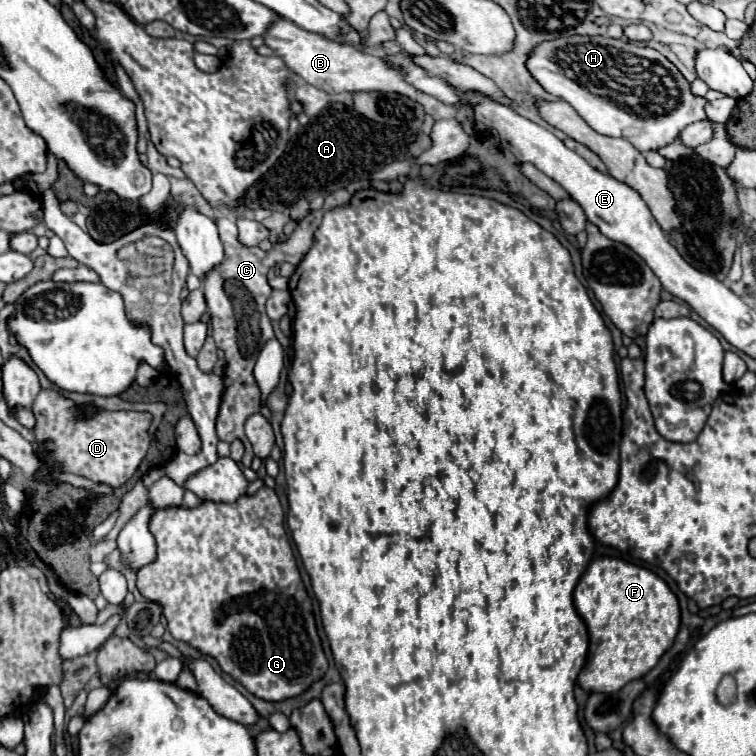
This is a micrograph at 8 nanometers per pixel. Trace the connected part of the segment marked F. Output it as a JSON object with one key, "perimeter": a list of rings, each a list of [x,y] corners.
{"perimeter":[[[595,558],[581,576],[573,598],[579,616],[587,624],[593,648],[577,680],[587,692],[611,694],[627,682],[643,678],[673,646],[679,632],[679,602],[665,580],[621,558]]]}

